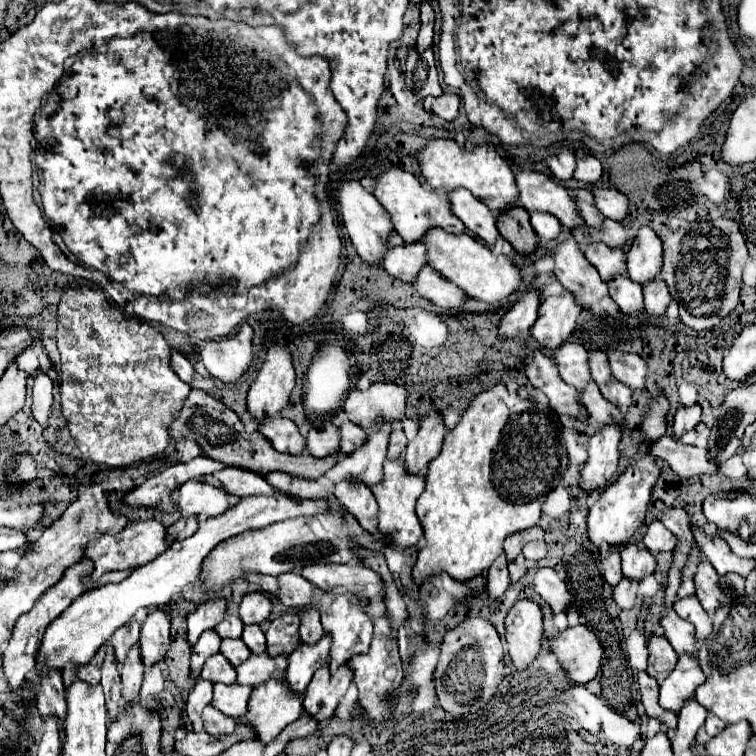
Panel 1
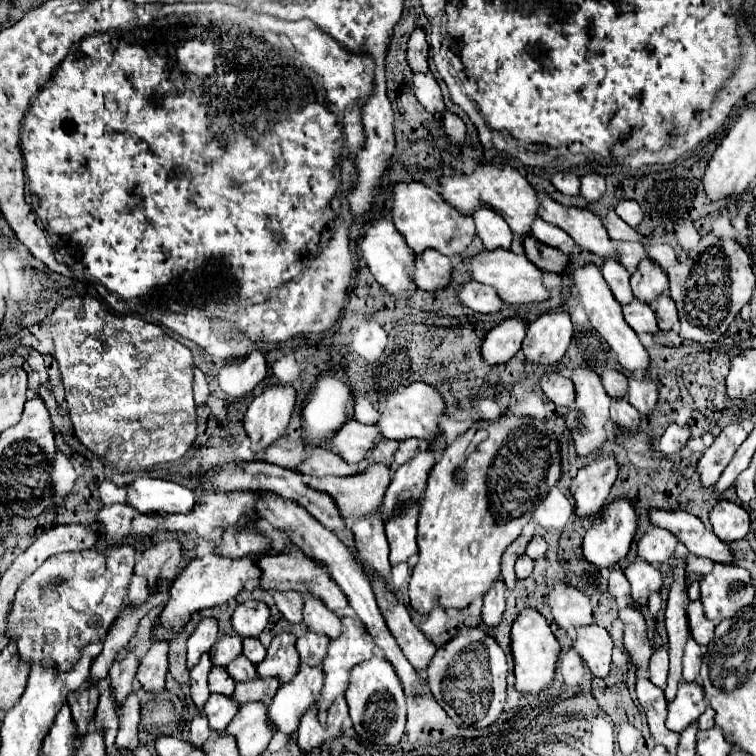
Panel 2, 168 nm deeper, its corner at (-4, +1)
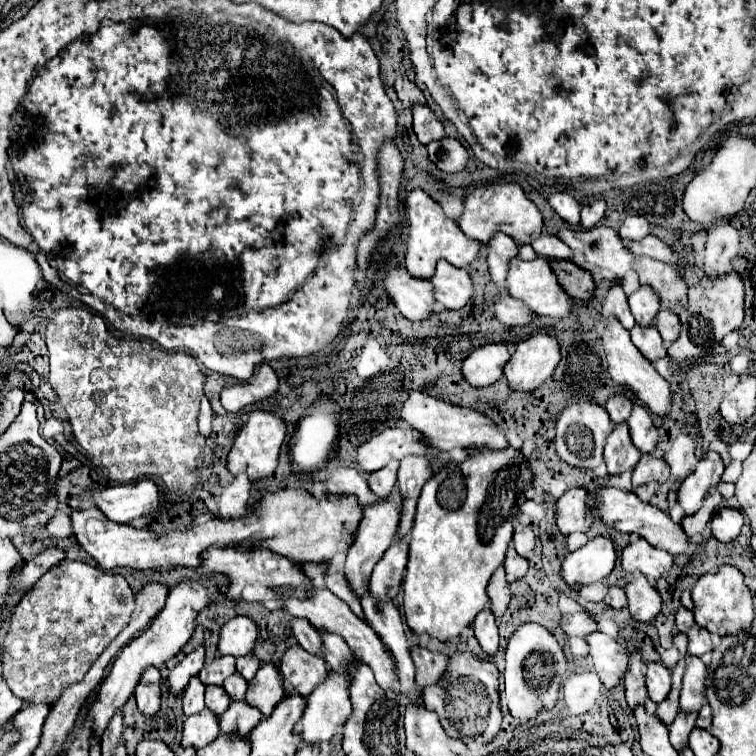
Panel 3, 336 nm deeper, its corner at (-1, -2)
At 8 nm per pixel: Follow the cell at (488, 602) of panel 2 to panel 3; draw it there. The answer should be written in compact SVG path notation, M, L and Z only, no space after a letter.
M489 609L481 611L475 617L473 631L475 631L475 637L477 637L479 645L481 645L481 649L487 655L495 655L497 649L499 649L499 631L497 631L497 625L495 625L495 617L493 617L493 613Z

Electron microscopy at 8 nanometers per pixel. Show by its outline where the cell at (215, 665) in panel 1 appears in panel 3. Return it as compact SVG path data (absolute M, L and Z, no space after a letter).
M209 685L207 691L205 691L205 707L215 713L215 715L221 715L227 707L229 707L229 699L227 699L227 693L223 687L217 687L217 685Z

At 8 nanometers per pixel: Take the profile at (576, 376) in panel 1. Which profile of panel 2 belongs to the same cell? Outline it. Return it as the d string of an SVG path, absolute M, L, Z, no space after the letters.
M576 366L570 378L572 378L574 388L576 388L576 400L570 406L570 412L566 416L566 426L572 432L578 456L586 456L586 454L596 452L606 440L606 428L604 426L610 420L608 408L610 408L612 398L606 394L606 390L604 390L604 386L600 382L600 376L590 366Z

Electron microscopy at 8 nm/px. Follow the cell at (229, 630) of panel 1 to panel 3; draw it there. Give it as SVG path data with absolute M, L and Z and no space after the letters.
M217 657L201 669L199 679L203 685L221 685L233 673L235 673L235 657Z

